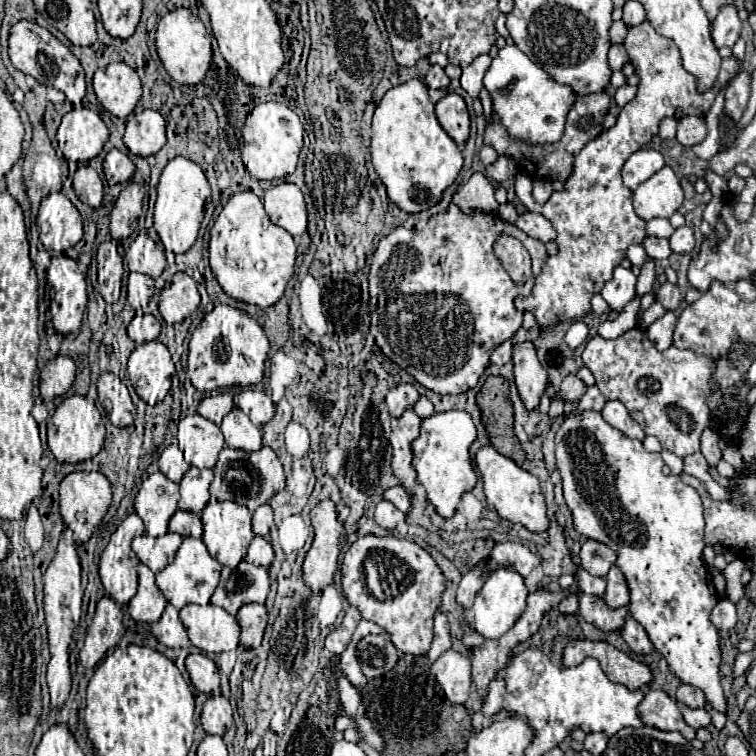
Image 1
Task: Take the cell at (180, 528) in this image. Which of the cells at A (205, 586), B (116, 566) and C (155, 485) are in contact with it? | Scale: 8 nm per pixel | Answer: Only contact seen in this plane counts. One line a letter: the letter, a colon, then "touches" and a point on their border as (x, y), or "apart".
A: touches (192, 537)
B: apart
C: touches (169, 520)

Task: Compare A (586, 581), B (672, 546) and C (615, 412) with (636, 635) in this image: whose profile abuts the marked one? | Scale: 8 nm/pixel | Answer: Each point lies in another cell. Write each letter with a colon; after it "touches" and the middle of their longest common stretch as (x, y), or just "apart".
A: apart
B: touches (644, 630)
C: apart

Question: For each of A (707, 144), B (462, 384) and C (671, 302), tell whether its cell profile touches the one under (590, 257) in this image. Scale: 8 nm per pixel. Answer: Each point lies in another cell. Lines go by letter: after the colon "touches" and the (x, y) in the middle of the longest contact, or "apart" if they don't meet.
A: touches (712, 105)
B: touches (532, 289)
C: apart

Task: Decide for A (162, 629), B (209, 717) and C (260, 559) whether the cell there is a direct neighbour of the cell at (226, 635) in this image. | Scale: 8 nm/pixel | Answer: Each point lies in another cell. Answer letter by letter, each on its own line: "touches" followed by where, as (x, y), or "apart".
A: touches (181, 621)
B: apart
C: apart

